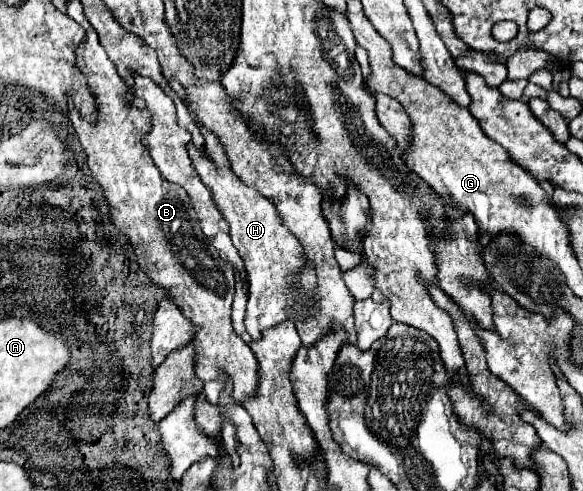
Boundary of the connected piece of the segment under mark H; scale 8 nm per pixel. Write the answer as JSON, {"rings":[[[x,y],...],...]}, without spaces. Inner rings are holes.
{"rings":[[[201,128],[201,134],[205,138],[207,154],[203,154],[193,144],[189,144],[189,156],[203,184],[211,190],[217,208],[223,212],[229,224],[231,240],[245,262],[245,270],[249,278],[249,302],[247,302],[245,326],[251,338],[257,340],[261,338],[263,330],[277,326],[287,318],[295,320],[295,310],[299,308],[299,304],[303,300],[309,300],[317,290],[317,274],[311,266],[305,264],[301,256],[299,240],[293,234],[289,234],[289,230],[283,226],[283,220],[279,218],[273,202],[261,196],[255,188],[243,184],[231,172],[229,160],[225,158],[221,144],[213,134],[209,134],[209,130]],[[293,284],[299,284],[301,292],[295,292],[291,288]]]}

